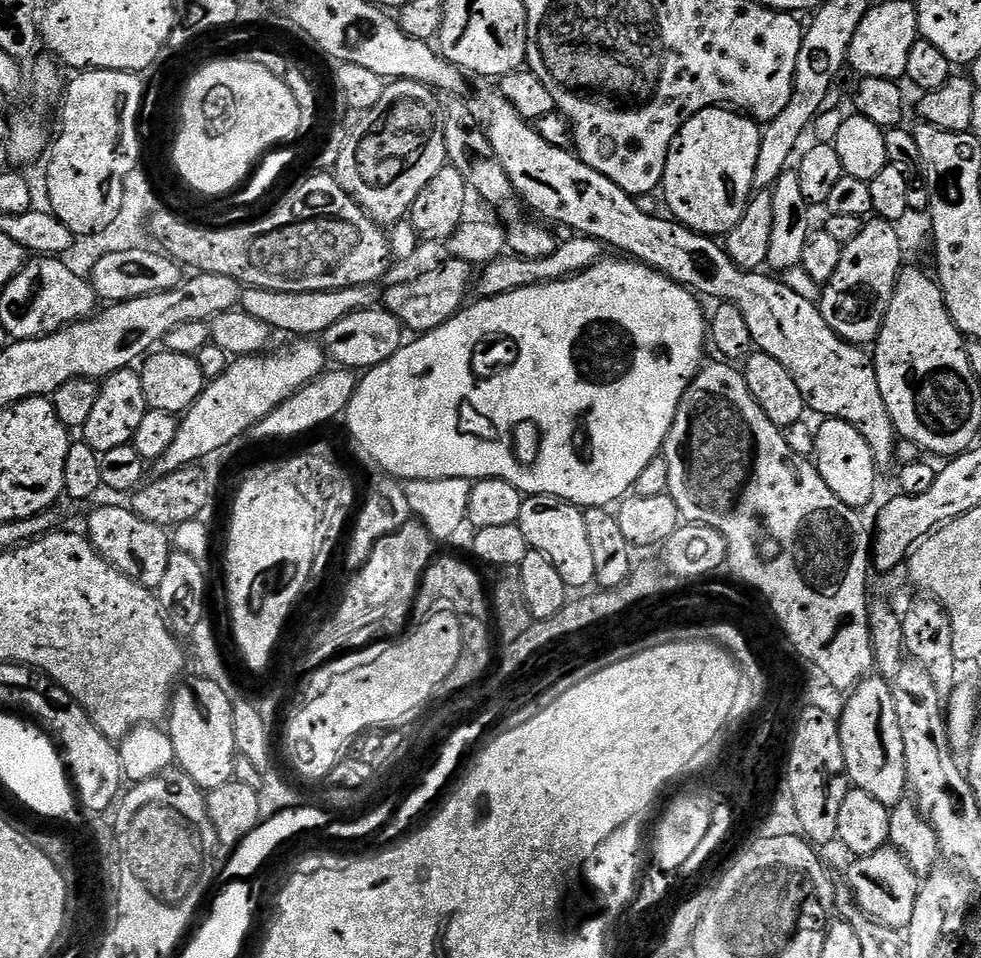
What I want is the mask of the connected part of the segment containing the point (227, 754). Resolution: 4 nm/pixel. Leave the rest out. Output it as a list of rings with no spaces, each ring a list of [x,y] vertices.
[[[193,675],[177,683],[166,717],[166,731],[174,746],[176,764],[199,788],[217,788],[233,779],[237,751],[234,742],[233,697],[217,682]]]

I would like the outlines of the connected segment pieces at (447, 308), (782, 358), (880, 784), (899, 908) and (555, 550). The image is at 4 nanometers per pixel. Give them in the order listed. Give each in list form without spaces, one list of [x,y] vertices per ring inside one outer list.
[[[451,258],[445,261],[445,264],[440,264],[413,280],[404,280],[401,284],[392,284],[388,289],[383,289],[382,307],[397,316],[409,333],[423,334],[438,330],[438,326],[450,322],[450,318],[454,318],[454,314],[465,307],[469,299],[468,288],[470,292],[474,284],[473,265]]]
[[[493,94],[484,104],[484,112],[482,120],[486,125],[490,146],[494,146],[494,154],[498,162],[502,162],[502,170],[506,170],[517,197],[529,209],[532,207],[531,211],[537,217],[553,225],[565,224],[566,227],[572,228],[568,230],[573,233],[598,240],[601,245],[608,247],[609,244],[610,247],[620,251],[617,253],[647,264],[649,268],[655,268],[663,276],[669,276],[675,284],[690,288],[701,297],[717,296],[715,298],[717,301],[736,304],[738,310],[742,310],[742,315],[746,317],[746,326],[750,326],[753,345],[759,351],[770,354],[770,358],[782,362],[782,366],[786,366],[786,371],[790,373],[790,378],[794,378],[805,405],[811,411],[813,408],[820,418],[845,420],[850,426],[854,426],[858,434],[866,438],[866,446],[870,446],[874,454],[877,469],[893,467],[898,433],[890,418],[890,410],[886,410],[886,402],[882,402],[882,390],[878,390],[873,357],[869,353],[867,356],[864,353],[867,351],[863,347],[843,340],[838,333],[835,333],[827,325],[815,303],[790,290],[790,286],[784,284],[783,279],[776,277],[775,280],[774,277],[767,276],[772,275],[767,271],[740,268],[728,257],[727,247],[713,237],[690,230],[685,224],[679,224],[674,219],[663,220],[660,216],[651,216],[650,213],[643,212],[633,197],[627,196],[622,189],[614,186],[610,178],[598,174],[598,170],[586,166],[586,162],[582,162],[575,151],[568,149],[567,152],[566,149],[551,144],[546,137],[540,136],[539,130],[536,129],[539,127],[524,120],[518,114],[518,110],[514,110],[514,106],[506,102],[504,96]]]
[[[880,674],[865,676],[845,699],[844,712],[839,716],[842,754],[846,754],[851,787],[862,789],[870,798],[878,798],[889,810],[905,799],[910,788],[892,689],[893,685]]]
[[[885,846],[874,854],[861,856],[851,861],[852,869],[848,872],[847,887],[852,890],[852,899],[871,920],[893,930],[907,929],[914,913],[915,900],[921,888],[921,877],[914,874],[910,862],[897,848]]]
[[[529,496],[522,506],[518,523],[522,534],[526,534],[529,549],[546,554],[546,558],[554,562],[569,590],[584,590],[587,584],[593,583],[594,557],[590,538],[586,538],[584,514],[577,505],[557,496]]]

